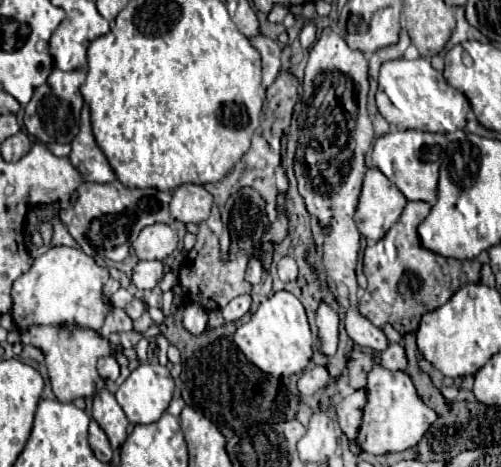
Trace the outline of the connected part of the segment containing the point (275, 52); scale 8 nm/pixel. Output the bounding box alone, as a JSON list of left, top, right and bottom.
[249,33,281,87]

